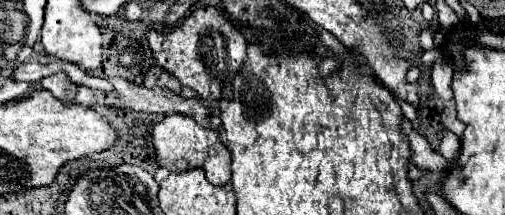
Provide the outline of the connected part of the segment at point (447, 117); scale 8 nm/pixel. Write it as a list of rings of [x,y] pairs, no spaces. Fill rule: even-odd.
[[[451,102],[451,104],[447,104],[447,106],[445,106],[445,110],[441,112],[441,124],[443,124],[447,130],[455,132],[457,136],[461,136],[461,134],[463,134],[465,124],[457,120],[457,110],[455,110],[455,104],[453,104],[453,102]]]

